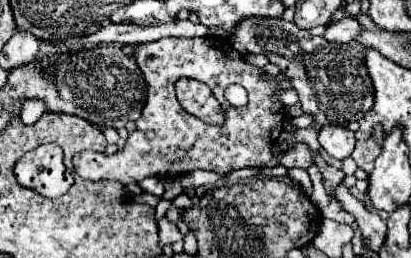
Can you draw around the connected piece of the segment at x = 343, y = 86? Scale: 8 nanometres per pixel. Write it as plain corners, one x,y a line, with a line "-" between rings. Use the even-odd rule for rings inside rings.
248,17
244,19
230,39
232,47
240,53
262,53
268,57
270,63
278,65
280,71
288,77
292,87
300,95
300,105
306,115
314,117
314,125
310,129
299,129
295,132
282,131
277,142
286,143
292,149
294,143
306,143
312,147
312,159
318,165
322,174
322,183
331,198
330,205
321,209
322,216
339,223
350,225
354,219
346,213
332,197
334,188
344,179
344,173
320,157
318,149
318,133
324,125
332,125
338,121
340,125
348,125
352,121
360,121
374,105
374,89
364,65
364,51
358,43
328,43
324,37
312,37
310,31
298,29
294,23
286,23
280,19
268,17

